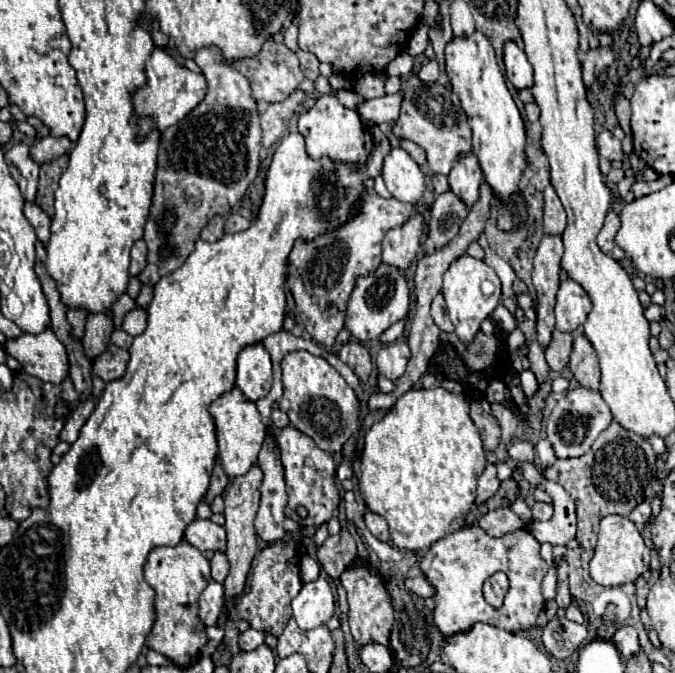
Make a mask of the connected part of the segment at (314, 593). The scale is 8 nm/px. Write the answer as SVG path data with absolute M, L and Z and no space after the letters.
M323 574L315 582L303 584L301 592L293 598L293 618L301 630L313 630L327 624L335 607L331 586Z

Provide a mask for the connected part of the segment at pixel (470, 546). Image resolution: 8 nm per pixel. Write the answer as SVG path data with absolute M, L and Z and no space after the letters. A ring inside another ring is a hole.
M479 526L461 528L441 540L437 540L423 556L421 570L427 580L435 586L435 610L433 620L443 638L469 632L477 622L495 624L503 630L517 632L527 630L535 624L545 598L541 592L541 582L549 566L539 556L539 542L527 532L509 532L503 538L487 536ZM495 572L505 572L509 576L509 592L501 610L495 610L483 598L483 582Z

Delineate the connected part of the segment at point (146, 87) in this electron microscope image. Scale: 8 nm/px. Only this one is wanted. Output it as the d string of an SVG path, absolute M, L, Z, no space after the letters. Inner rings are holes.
M159 48L151 52L151 58L145 64L145 76L147 82L133 92L133 122L139 118L149 118L159 132L165 132L165 128L183 120L205 98L207 92L203 74L195 74L185 66L179 66L171 54Z

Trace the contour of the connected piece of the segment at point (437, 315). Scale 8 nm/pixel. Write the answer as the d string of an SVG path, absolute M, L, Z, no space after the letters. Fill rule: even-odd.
M437 294L433 298L433 304L431 304L431 316L435 320L435 324L439 326L441 332L453 332L453 324L449 322L449 316L445 312L445 300L441 294Z

